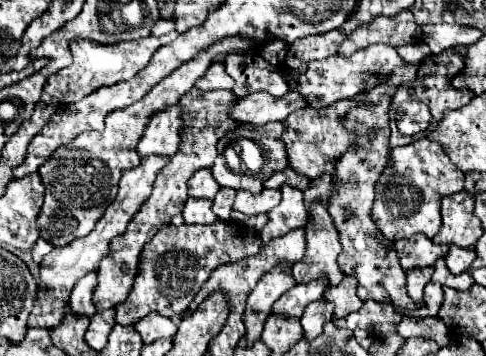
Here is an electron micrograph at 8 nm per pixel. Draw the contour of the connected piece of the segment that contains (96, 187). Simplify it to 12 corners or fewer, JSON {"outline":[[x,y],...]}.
{"outline":[[223,39],[111,111],[39,167],[37,217],[53,247],[91,233],[117,195],[149,117],[179,103]]}

